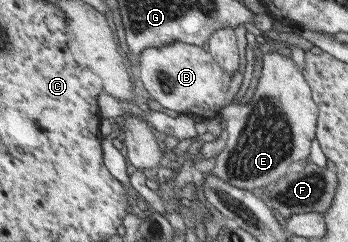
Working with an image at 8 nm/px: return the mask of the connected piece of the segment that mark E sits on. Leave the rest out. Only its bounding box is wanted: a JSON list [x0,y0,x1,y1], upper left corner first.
[210,52,316,190]

